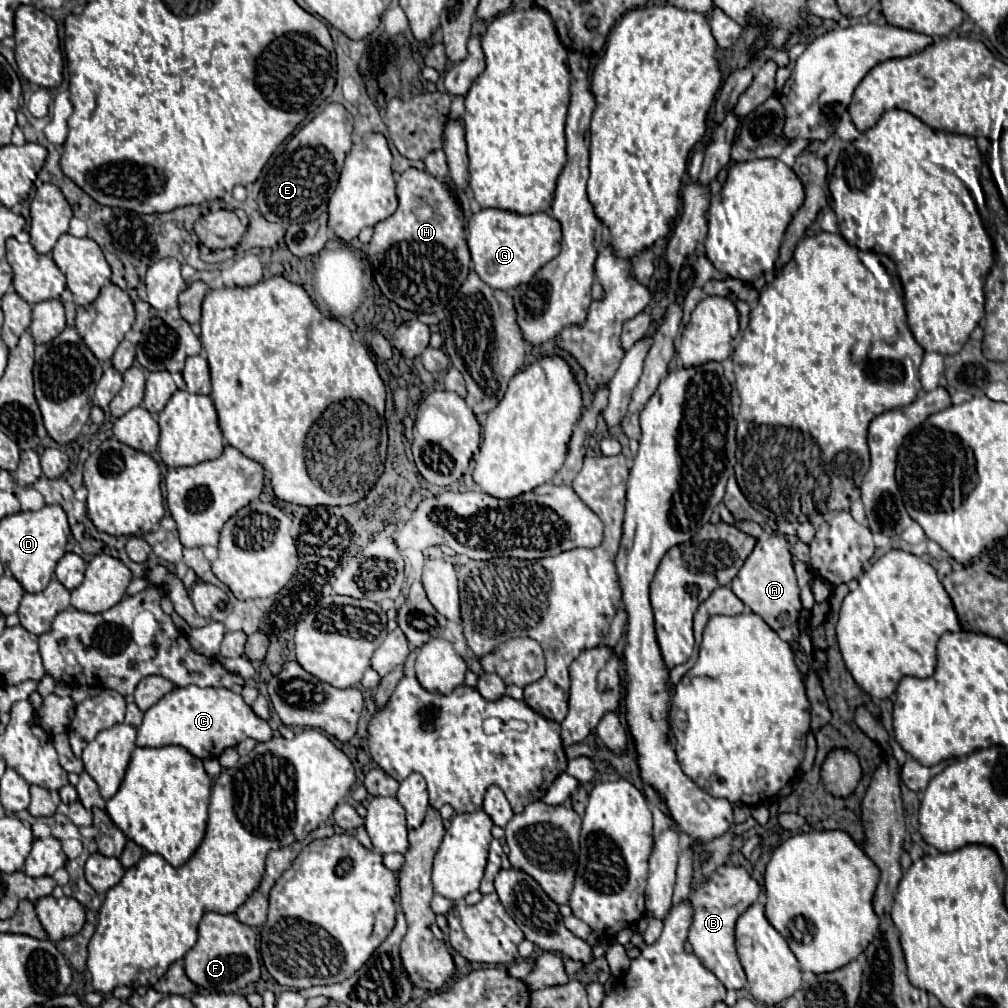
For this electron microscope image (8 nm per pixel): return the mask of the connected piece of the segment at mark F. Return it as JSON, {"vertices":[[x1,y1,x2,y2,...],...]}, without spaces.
{"vertices":[[204,913,198,923,198,941,184,957,186,975,210,993,238,993,240,989,258,983,260,963,256,949,256,933,240,923,234,915]]}

